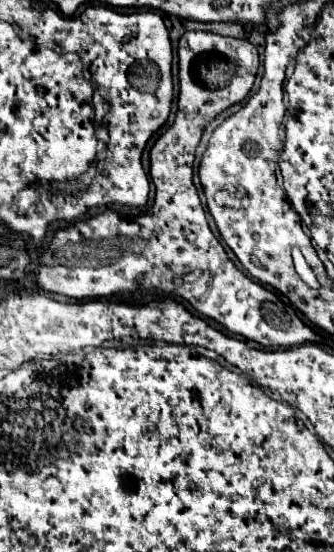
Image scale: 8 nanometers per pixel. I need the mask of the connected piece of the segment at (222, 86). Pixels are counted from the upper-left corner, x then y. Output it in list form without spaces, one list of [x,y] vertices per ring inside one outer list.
[[[186,31],[180,37],[178,57],[180,57],[178,61],[180,65],[178,113],[176,113],[172,127],[150,149],[150,175],[156,185],[154,205],[150,207],[150,211],[136,217],[138,225],[134,225],[134,219],[122,221],[118,213],[104,211],[86,221],[78,221],[66,229],[58,229],[52,237],[52,243],[48,243],[48,247],[40,247],[42,253],[34,261],[36,279],[44,291],[60,293],[72,299],[108,297],[114,293],[134,295],[134,293],[142,293],[142,289],[158,291],[158,293],[176,293],[184,297],[194,309],[204,313],[206,317],[212,317],[218,323],[222,323],[228,331],[238,333],[264,347],[280,347],[280,345],[290,347],[290,345],[300,345],[300,343],[314,343],[316,333],[296,315],[294,307],[288,301],[284,301],[284,307],[282,307],[280,295],[252,281],[250,277],[246,277],[228,259],[224,247],[212,235],[208,227],[204,207],[192,183],[194,153],[200,143],[202,131],[216,115],[220,115],[234,103],[240,103],[254,85],[254,79],[258,73],[256,47],[246,39],[222,37],[222,35],[206,33],[206,31]]]

